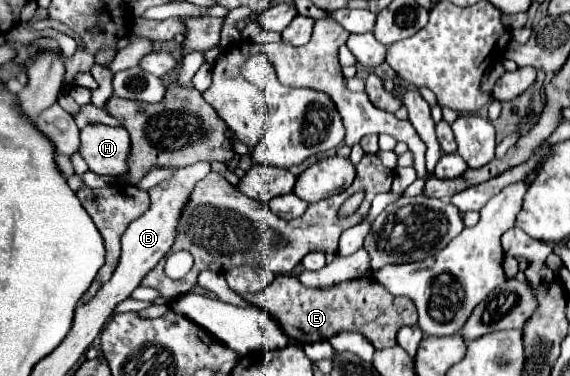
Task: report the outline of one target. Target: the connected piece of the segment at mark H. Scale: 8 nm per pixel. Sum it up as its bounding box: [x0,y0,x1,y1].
[80,126,130,176]

